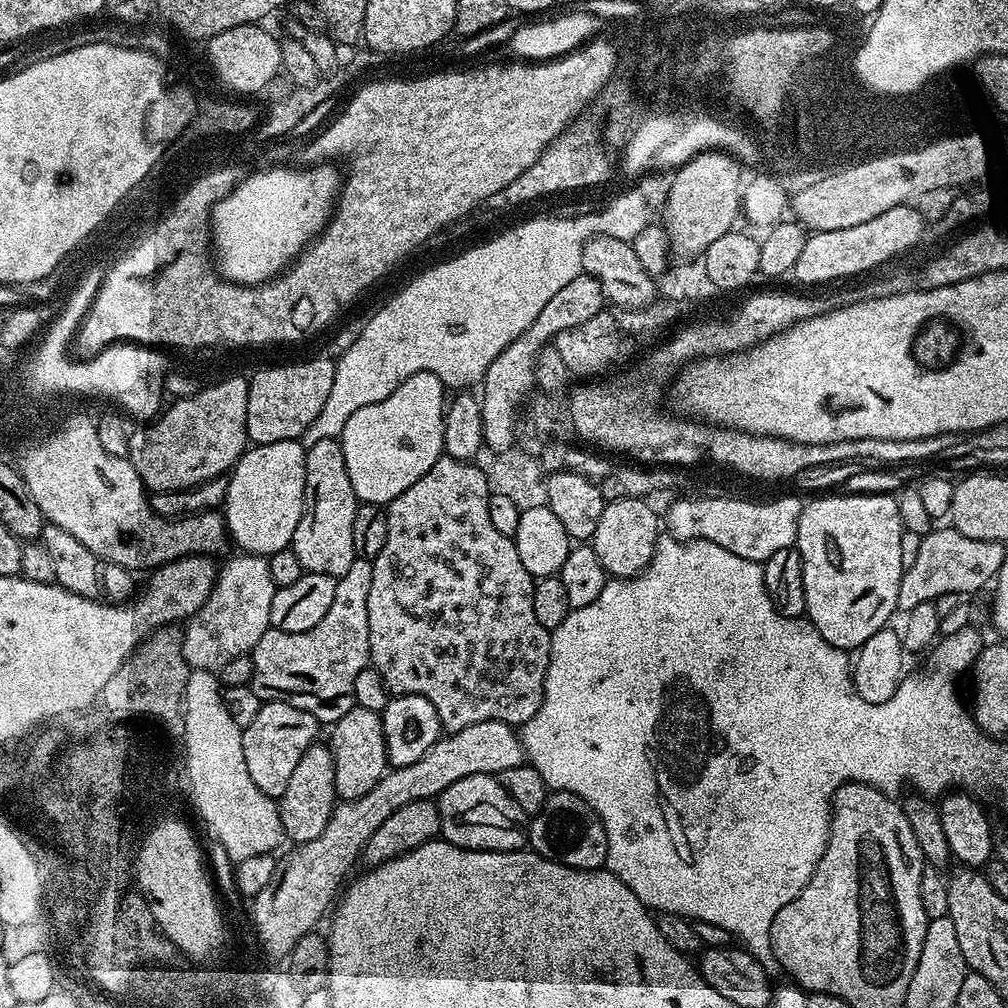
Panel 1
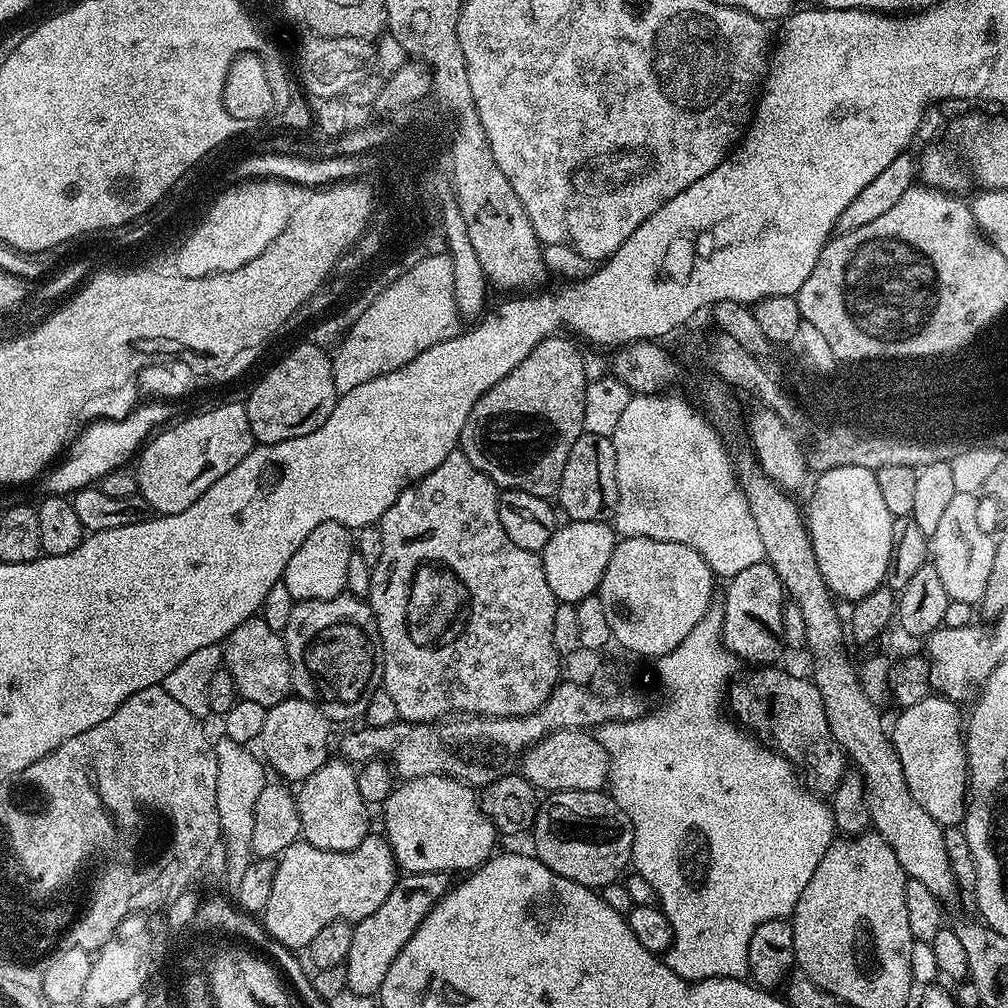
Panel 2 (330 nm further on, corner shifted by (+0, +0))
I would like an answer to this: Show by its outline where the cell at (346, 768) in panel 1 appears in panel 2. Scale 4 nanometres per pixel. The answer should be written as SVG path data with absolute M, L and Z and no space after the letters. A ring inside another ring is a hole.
M329 758L314 774L299 781L295 793L301 833L309 844L331 852L349 852L357 848L370 834L370 805L358 794L357 765L343 758Z

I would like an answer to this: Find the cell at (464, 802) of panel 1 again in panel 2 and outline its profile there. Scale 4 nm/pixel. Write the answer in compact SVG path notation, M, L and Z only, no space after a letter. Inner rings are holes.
M419 776L413 780L397 783L392 792L384 799L383 835L392 847L399 871L404 874L413 872L447 872L467 874L491 860L497 851L498 833L495 826L480 809L477 789L453 776Z

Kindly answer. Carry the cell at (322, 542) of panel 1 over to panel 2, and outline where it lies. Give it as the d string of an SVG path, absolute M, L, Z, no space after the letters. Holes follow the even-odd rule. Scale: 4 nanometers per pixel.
M322 522L294 550L294 558L284 571L282 582L286 590L290 590L293 601L302 600L329 600L341 595L348 587L346 570L350 570L350 558L354 554L354 532L342 522Z

